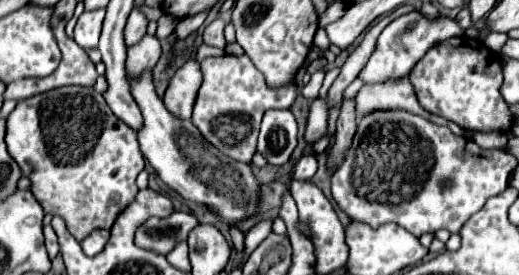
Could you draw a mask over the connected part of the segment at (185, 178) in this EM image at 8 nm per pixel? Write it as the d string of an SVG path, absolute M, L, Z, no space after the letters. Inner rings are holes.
M144 70L138 78L130 76L128 84L132 98L142 112L142 128L138 130L140 150L158 172L160 180L168 188L176 190L184 200L204 204L206 208L216 210L222 218L232 220L230 224L242 222L252 216L258 206L260 184L254 178L250 166L222 154L200 134L200 130L190 120L174 116L154 88L152 70Z

